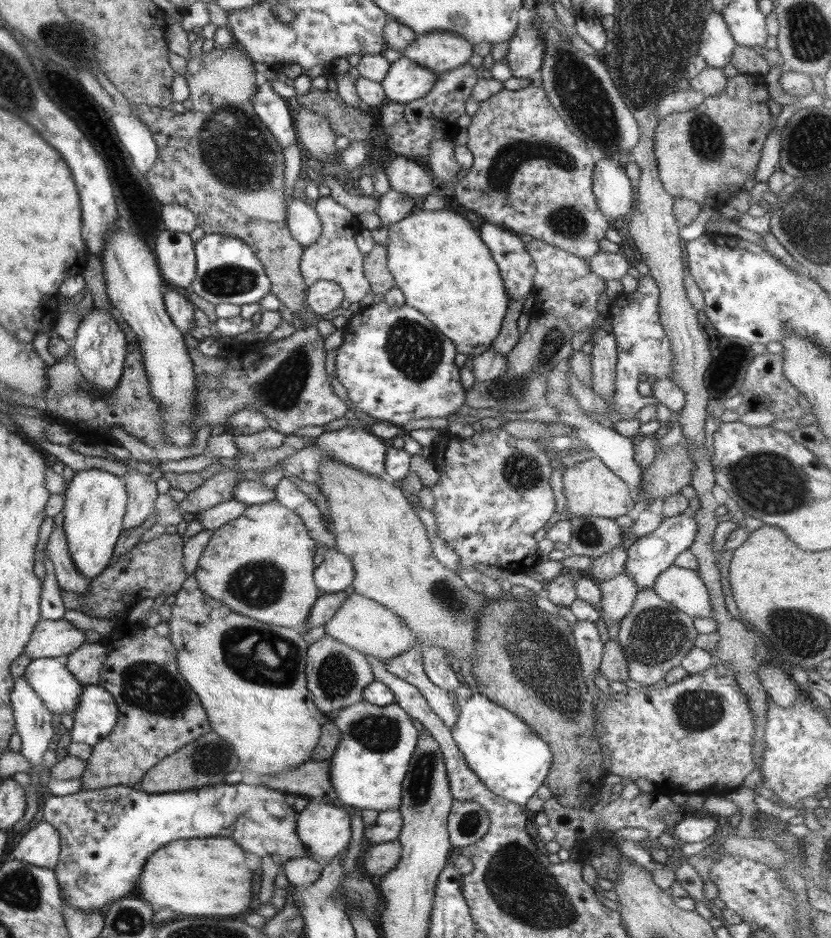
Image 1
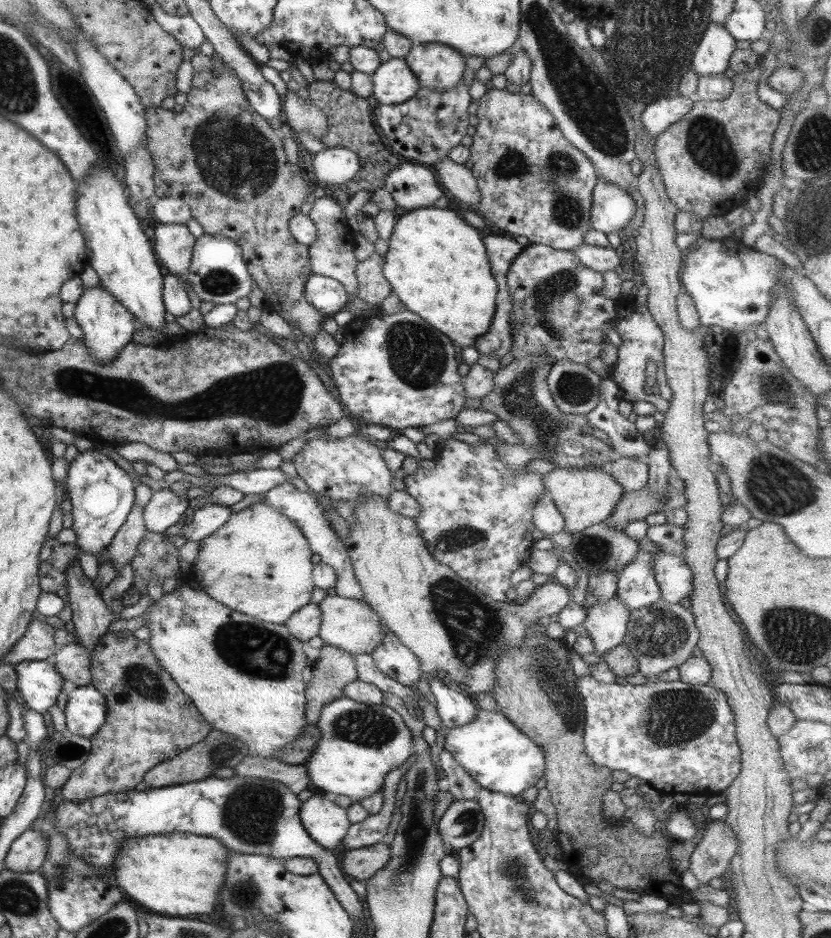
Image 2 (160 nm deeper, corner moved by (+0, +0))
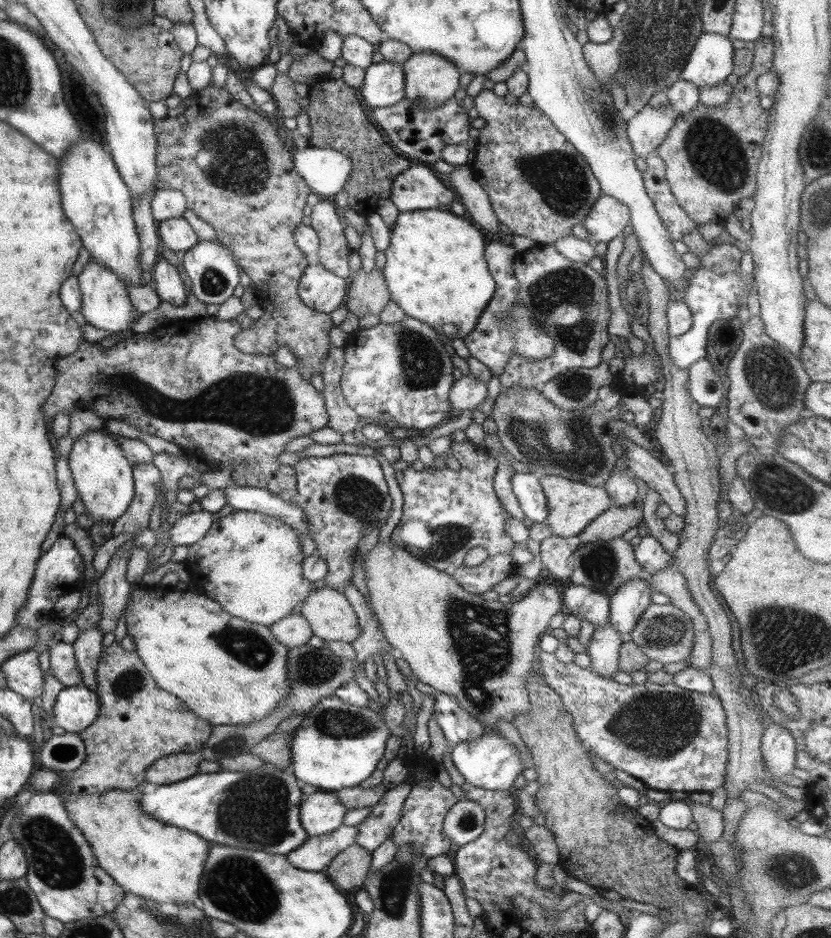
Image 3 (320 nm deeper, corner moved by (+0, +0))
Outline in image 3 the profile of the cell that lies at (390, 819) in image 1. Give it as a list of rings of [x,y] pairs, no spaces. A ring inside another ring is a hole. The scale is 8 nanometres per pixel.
[[[341,824],[329,834],[308,837],[305,842],[284,855],[295,868],[323,872],[338,852],[355,842],[355,834],[357,828]]]

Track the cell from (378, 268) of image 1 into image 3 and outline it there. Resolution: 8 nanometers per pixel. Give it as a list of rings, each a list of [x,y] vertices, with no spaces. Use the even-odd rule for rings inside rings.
[[[382,271],[356,272],[347,283],[343,304],[358,319],[363,316],[377,316],[390,301]]]

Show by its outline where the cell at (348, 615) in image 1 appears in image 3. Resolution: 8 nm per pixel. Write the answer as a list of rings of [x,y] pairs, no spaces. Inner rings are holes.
[[[326,587],[310,591],[300,610],[313,636],[321,641],[350,643],[361,634],[357,615],[339,591]]]

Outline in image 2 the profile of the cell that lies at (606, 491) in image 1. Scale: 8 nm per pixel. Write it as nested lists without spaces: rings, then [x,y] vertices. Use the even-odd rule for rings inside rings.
[[[557,467],[542,475],[542,488],[550,494],[556,509],[564,522],[564,532],[574,535],[584,528],[604,522],[620,501],[624,490],[612,476],[599,468],[561,468]]]

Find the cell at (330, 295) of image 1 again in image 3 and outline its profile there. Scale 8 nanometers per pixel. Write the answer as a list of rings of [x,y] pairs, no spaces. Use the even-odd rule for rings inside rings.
[[[317,261],[304,268],[297,292],[307,308],[329,315],[343,305],[347,283],[347,279],[337,276]]]

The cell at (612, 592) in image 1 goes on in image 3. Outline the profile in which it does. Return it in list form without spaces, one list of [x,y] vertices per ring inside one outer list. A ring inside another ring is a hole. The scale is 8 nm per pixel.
[[[607,625],[603,629],[593,631],[586,649],[591,665],[590,670],[601,678],[611,679],[611,674],[618,670],[619,649],[622,643],[619,633]]]

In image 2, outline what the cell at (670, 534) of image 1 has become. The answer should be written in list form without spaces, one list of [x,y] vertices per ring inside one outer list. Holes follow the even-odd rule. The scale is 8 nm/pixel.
[[[660,548],[655,553],[637,550],[635,559],[618,573],[616,596],[629,613],[661,600],[653,573],[653,560],[659,551]]]

